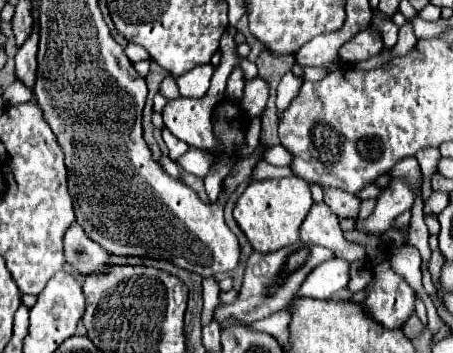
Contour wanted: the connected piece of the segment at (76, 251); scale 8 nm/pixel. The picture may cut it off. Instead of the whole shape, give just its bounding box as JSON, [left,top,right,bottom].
[64,223,108,275]

